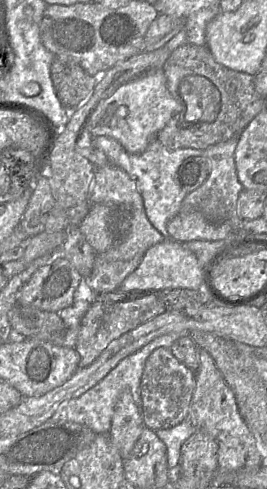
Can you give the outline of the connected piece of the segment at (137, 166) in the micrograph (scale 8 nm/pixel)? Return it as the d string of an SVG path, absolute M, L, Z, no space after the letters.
M105 135L95 136L93 139L94 147L105 154L108 162L121 168L135 183L142 196L148 220L165 239L170 239L167 224L181 211L184 198L206 181L209 175L208 159L198 155L198 149L169 150L156 139L140 154L128 152L117 140Z

